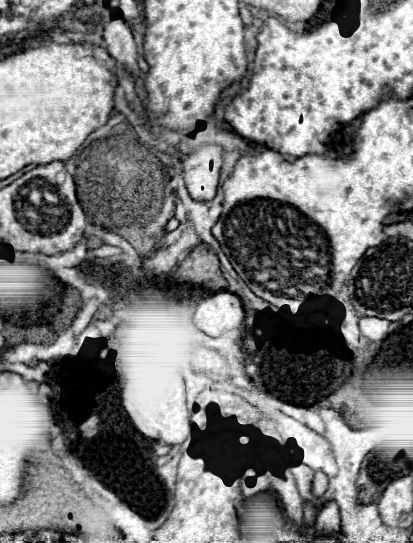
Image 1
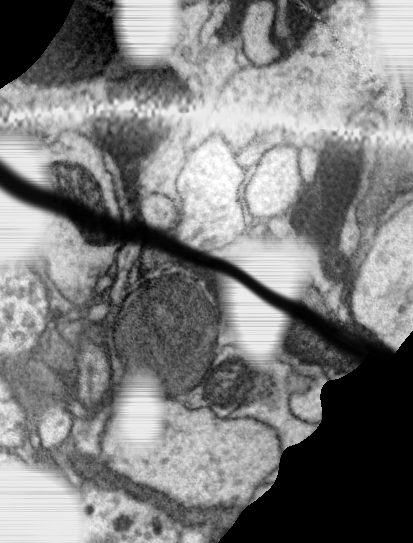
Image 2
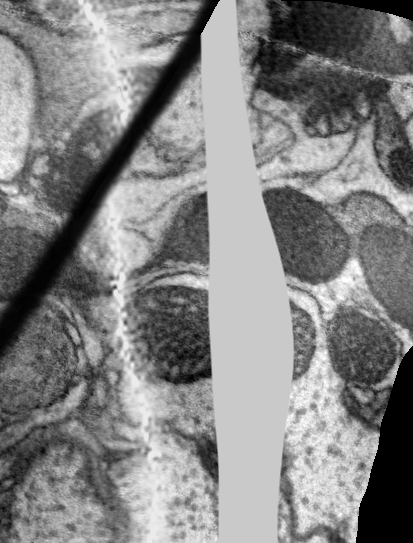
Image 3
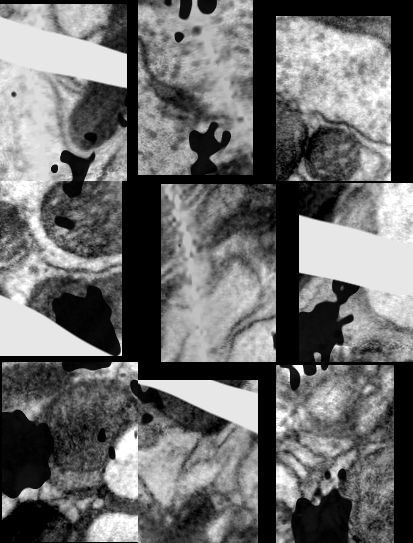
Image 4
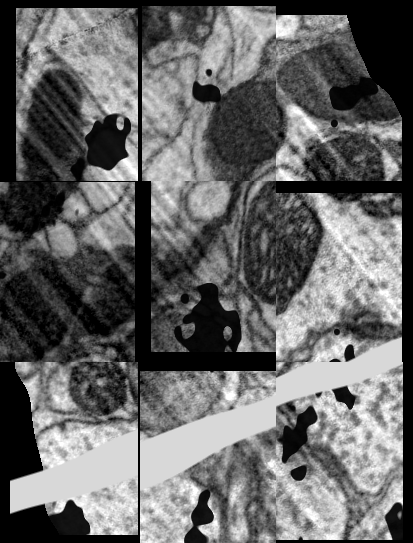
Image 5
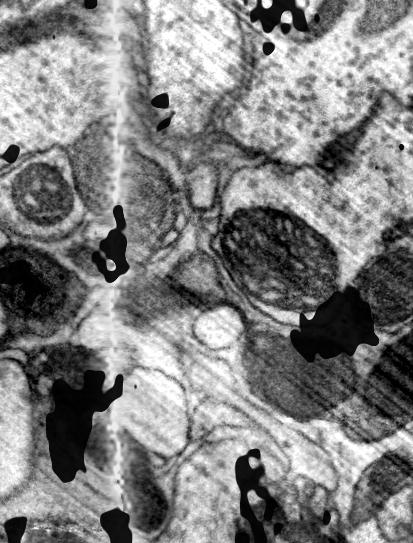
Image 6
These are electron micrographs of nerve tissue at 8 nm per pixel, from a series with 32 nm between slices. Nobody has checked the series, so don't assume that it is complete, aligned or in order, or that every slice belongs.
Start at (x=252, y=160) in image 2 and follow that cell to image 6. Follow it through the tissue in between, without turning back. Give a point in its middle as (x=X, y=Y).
(x=206, y=416)

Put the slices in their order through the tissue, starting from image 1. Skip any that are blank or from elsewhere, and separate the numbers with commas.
1, 6, 3, 5, 4, 2

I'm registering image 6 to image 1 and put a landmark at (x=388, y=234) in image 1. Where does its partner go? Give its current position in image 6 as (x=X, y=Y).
(x=388, y=246)

